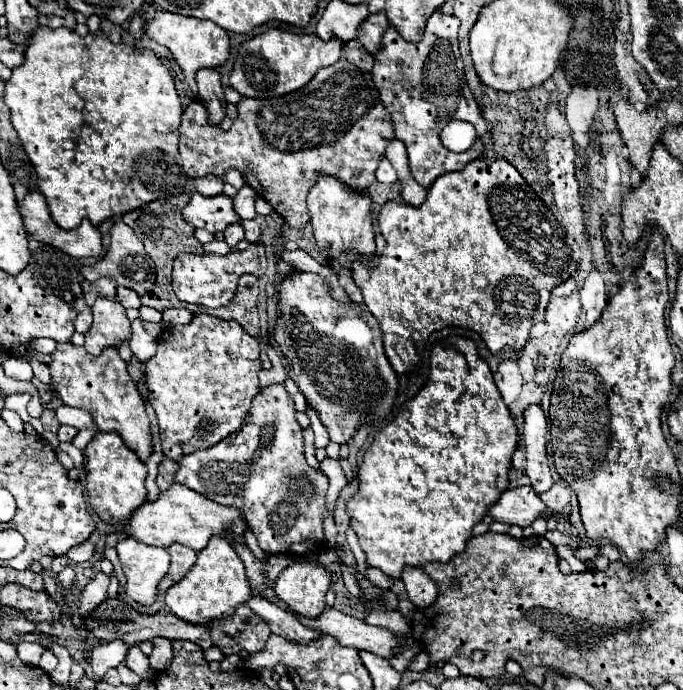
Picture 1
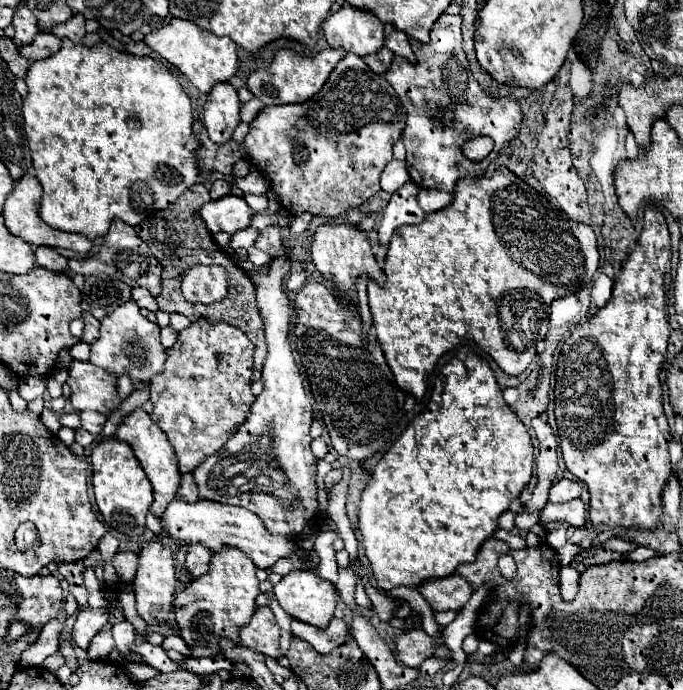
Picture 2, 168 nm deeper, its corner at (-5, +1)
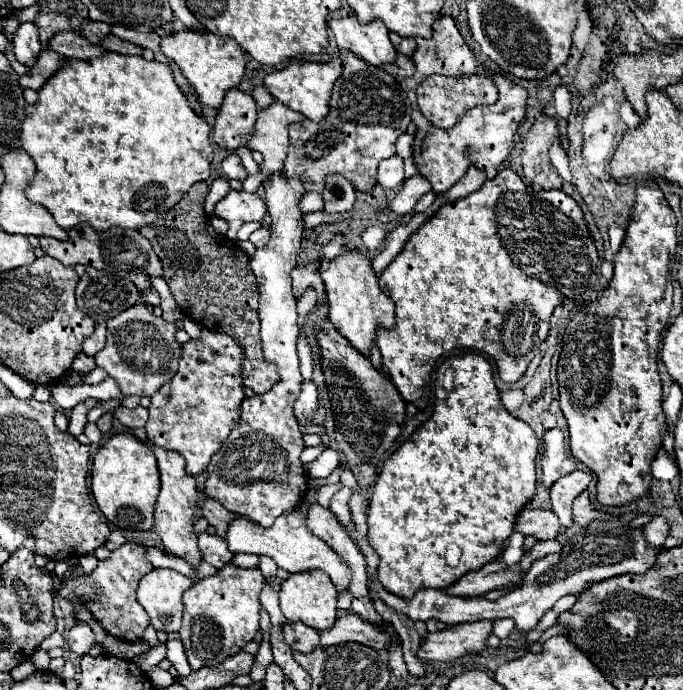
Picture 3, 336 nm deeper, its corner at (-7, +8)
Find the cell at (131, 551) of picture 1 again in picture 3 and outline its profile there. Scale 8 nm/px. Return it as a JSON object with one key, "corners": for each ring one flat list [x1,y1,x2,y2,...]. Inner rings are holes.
{"corners":[[152,569,142,577,136,597,150,615,158,631,178,631,182,619,182,593,192,587,192,579,174,569]]}

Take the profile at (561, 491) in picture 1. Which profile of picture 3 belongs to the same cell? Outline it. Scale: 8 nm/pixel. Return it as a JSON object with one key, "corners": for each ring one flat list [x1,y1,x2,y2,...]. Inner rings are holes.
{"corners":[[572,471,564,477,560,477,552,487,550,487,550,501,552,501,552,511,558,515,562,527,572,527,572,501,580,491,588,487,592,481,590,473,584,471]]}

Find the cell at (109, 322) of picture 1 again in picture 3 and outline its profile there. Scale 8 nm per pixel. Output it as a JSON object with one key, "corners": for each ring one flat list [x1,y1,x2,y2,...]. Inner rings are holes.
{"corners":[[132,305,124,313,108,319,106,347,94,355,96,365,118,381,122,395,152,395,174,373,180,359,180,343,174,339,176,325,164,321,146,309,146,305]]}

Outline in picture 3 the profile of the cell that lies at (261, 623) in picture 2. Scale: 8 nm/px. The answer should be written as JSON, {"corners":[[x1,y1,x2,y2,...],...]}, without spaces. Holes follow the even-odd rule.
{"corners":[[286,621,282,625,282,635,292,651,310,653,312,649,316,649,320,645,318,631,300,621]]}

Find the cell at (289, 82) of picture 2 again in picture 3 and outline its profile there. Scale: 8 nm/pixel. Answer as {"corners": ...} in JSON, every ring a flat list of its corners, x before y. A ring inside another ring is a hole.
{"corners":[[340,57,330,59,328,63,318,63,318,61,294,61,288,67,280,71,272,71,270,75,264,77,264,87,272,93,272,97,286,107,302,113,304,117,312,121,320,121,328,113,328,97,332,93,334,81,342,73,342,61]]}

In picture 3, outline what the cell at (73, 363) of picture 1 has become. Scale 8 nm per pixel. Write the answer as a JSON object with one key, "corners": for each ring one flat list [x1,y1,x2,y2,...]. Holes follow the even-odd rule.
{"corners":[[148,439,142,441,158,459,158,471,160,471,160,495,156,501,156,511,154,511,154,531,160,535,162,545,168,553,178,555,186,559,192,565,198,565,202,561,198,545,196,545,196,535,192,533,192,517,196,515,198,507,198,493,196,493,196,479,186,473,186,461,178,451,168,451,158,445,152,445]]}

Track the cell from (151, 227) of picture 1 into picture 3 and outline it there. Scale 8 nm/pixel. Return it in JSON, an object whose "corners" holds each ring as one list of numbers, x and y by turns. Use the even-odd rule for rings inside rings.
{"corners":[[194,183,188,193,172,209,160,215,158,223,144,225,140,233,150,239,156,255,164,263,164,279,182,313,206,329,234,335,246,349,242,367,244,385,256,393,268,391,276,383,276,369,262,357,260,321,258,321,258,289,250,271,250,257,236,245,218,235,204,211,208,195,206,183]]}

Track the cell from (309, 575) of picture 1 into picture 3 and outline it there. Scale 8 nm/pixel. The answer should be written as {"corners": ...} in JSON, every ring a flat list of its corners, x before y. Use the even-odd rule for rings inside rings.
{"corners":[[316,569,316,571,302,571,292,573,286,581,280,583,280,609,286,615,288,621,302,621,308,627,314,627,318,631,330,629,336,621,336,587,330,581,330,577]]}

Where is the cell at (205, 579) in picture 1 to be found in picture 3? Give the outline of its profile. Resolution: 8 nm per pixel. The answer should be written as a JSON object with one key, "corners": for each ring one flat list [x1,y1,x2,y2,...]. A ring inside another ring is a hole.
{"corners":[[226,563,216,575,196,581,184,591,184,617,180,627,180,641,184,643,186,657,192,669,204,665,220,665,232,653,238,653,258,633,260,591,264,587,260,569,242,569,234,563]]}

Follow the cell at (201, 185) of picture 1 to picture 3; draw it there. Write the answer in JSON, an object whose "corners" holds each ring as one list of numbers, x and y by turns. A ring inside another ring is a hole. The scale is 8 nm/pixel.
{"corners":[[214,179,214,181,212,181,210,193,208,193,208,197,206,197,206,213,208,213,208,215,212,215,214,205,216,205,220,199,224,199,228,191,230,191,230,185,228,185,226,179]]}

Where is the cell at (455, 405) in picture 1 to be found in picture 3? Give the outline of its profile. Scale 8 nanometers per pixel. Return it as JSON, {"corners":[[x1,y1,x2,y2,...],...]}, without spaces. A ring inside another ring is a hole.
{"corners":[[464,353,464,355,456,355,456,357,448,357,444,361,444,365,438,369,438,379,436,379,436,387,434,387,434,413,432,417,420,425,410,439,406,439,382,465,382,471,376,479,376,483,372,485,372,493,370,493,370,507,368,507,368,545,378,553,380,557,380,565,378,565,378,581,382,583,382,587,398,597,410,599,418,589,426,589,426,587,434,587,434,589,446,589,450,587,454,581,458,581,464,573,480,569,482,565,490,563,492,559,496,559,502,553,504,541,510,537,510,533,514,531,514,521,518,511,534,497,536,493,536,471,534,471,534,459,538,453,538,437,532,431,532,427,524,421,520,421,518,417,514,417,500,401,500,393,494,385,494,377,492,377,492,367,486,361,484,355,480,353],[446,367,454,367,454,387,450,391,444,389,442,379,444,379,444,371]]}

